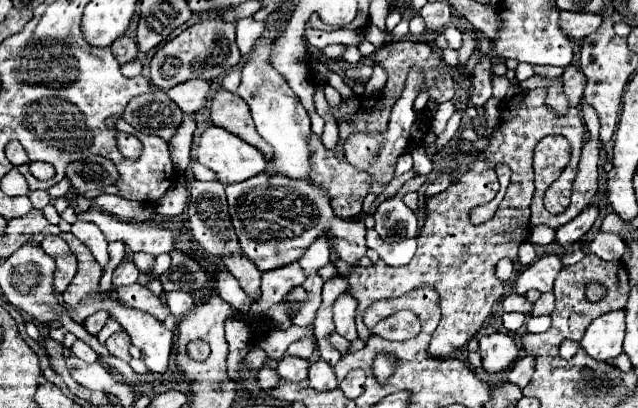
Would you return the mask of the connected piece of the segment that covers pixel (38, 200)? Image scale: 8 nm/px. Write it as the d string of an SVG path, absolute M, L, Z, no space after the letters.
M32 191L32 193L28 193L28 197L30 197L34 209L44 209L50 203L50 195L46 191Z

